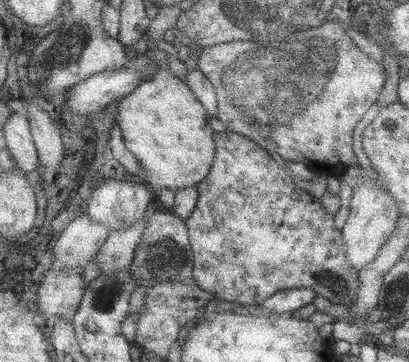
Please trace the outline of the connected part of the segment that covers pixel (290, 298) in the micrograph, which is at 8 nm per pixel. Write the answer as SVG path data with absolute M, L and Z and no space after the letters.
M291 288L279 290L267 297L260 306L270 314L294 313L298 309L312 302L317 294L310 288Z

